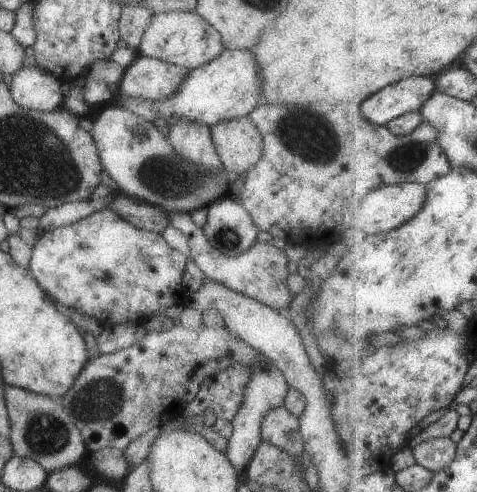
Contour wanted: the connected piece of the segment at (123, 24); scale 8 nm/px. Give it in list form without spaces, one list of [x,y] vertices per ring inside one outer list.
[[[135,3],[135,6],[124,5],[121,9],[118,18],[118,31],[120,39],[125,42],[127,48],[130,48],[137,55],[137,48],[139,48],[139,42],[141,42],[141,35],[145,28],[147,28],[151,12],[145,8],[145,6],[139,6]]]

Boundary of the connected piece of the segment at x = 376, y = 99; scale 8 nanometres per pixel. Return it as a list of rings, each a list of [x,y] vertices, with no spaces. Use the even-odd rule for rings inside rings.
[[[413,76],[375,92],[361,108],[372,123],[383,126],[399,116],[421,111],[435,90],[435,77]]]

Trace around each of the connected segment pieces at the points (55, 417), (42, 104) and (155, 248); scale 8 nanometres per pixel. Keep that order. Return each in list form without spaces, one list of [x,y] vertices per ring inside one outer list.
[[[7,385],[5,408],[10,422],[10,441],[15,455],[27,457],[41,465],[45,472],[77,465],[85,454],[81,433],[61,406],[59,399]]]
[[[21,67],[11,78],[9,92],[15,104],[34,111],[51,111],[62,106],[62,82],[47,70]]]
[[[105,207],[88,214],[79,222],[40,232],[31,247],[28,270],[51,299],[65,308],[94,318],[104,328],[117,324],[144,323],[150,317],[159,317],[163,308],[177,304],[186,306],[190,294],[181,284],[186,260],[181,252],[169,248],[160,233],[135,228]]]

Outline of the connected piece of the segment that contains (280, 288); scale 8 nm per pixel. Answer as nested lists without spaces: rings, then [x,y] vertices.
[[[173,212],[173,214],[167,214],[167,218],[169,218],[169,225],[175,226],[187,238],[191,251],[190,257],[193,258],[193,262],[201,270],[204,278],[219,282],[219,284],[227,286],[233,292],[243,294],[243,296],[253,298],[253,300],[269,308],[286,313],[287,308],[292,302],[293,295],[287,288],[289,272],[287,272],[288,259],[284,249],[273,246],[271,242],[255,240],[251,248],[243,250],[243,254],[233,257],[226,256],[225,254],[219,254],[219,251],[211,248],[211,244],[207,242],[203,232],[191,221],[190,214]]]

